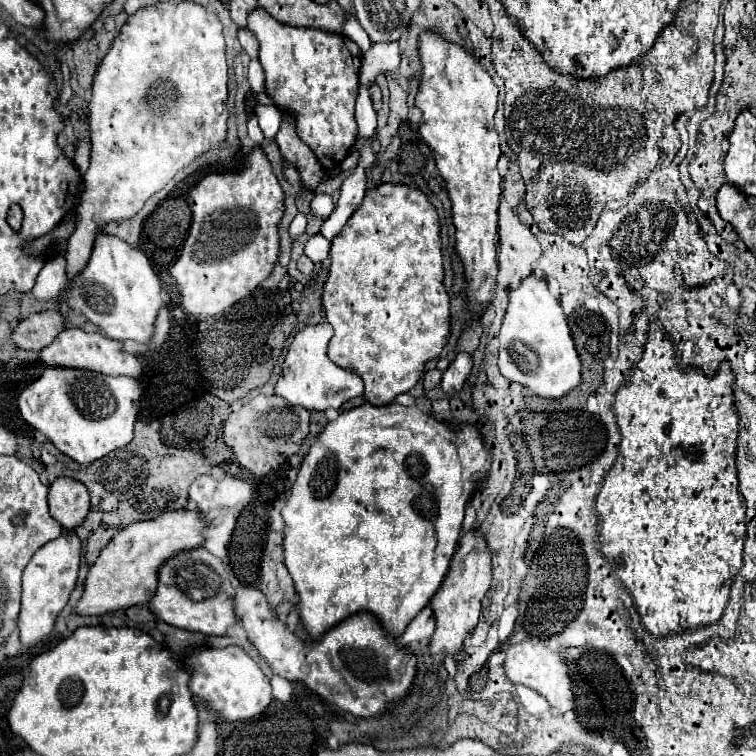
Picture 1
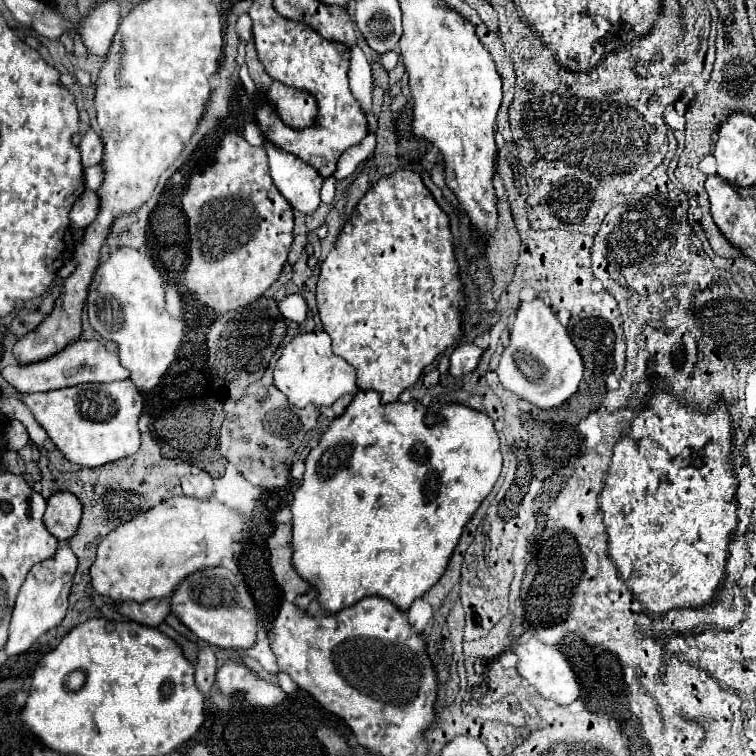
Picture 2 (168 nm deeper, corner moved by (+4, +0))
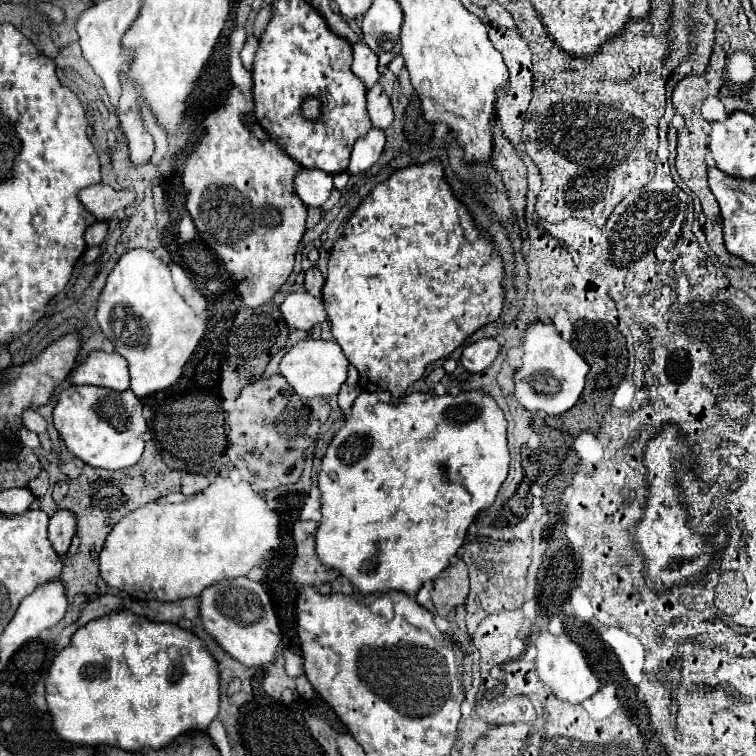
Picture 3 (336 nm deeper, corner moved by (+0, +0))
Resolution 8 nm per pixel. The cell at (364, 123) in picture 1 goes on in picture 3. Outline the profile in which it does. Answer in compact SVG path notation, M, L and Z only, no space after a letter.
M362 40L356 42L352 48L354 48L352 72L364 82L366 88L372 88L378 82L378 78L380 78L380 72L378 72L378 56Z

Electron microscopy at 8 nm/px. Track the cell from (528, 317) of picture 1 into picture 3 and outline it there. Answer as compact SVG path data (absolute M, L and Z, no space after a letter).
M534 322L526 328L522 342L522 366L514 372L514 396L518 402L530 410L548 416L562 414L570 410L580 398L588 374L586 360L564 340L552 322Z

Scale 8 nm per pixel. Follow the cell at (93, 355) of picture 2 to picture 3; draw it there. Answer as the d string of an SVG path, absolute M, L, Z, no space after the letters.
M92 350L90 356L70 372L70 382L104 386L118 392L130 388L126 360L118 352L106 354L102 350Z

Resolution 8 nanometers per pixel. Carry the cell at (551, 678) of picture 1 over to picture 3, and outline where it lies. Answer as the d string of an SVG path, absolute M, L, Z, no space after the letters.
M545 631L539 633L534 640L534 646L538 644L538 656L536 656L536 674L544 684L548 684L558 700L563 700L573 704L582 703L586 698L590 698L594 692L598 692L600 684L596 676L592 674L582 650L568 638L564 632L561 635L552 635Z

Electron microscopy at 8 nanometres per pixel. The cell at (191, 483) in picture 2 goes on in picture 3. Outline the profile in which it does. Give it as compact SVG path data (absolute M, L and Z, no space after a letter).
M188 474L188 476L184 478L182 492L184 492L184 494L194 494L194 492L198 492L198 490L204 490L208 484L210 484L208 476L202 476L202 474Z

